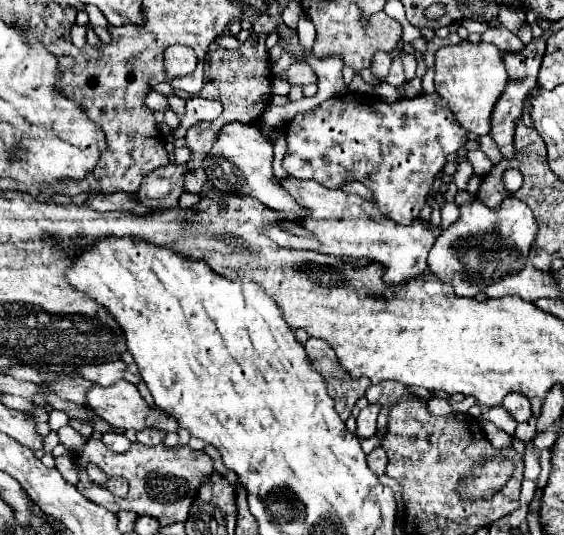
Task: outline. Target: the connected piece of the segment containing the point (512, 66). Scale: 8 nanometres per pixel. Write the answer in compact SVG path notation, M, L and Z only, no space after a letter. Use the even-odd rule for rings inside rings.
M535 39L531 41L529 45L525 45L521 51L517 53L505 53L503 55L503 61L505 61L505 67L507 67L507 73L509 73L509 81L507 81L507 87L501 95L501 99L497 101L495 109L493 109L493 115L491 115L491 137L493 141L497 143L501 155L505 159L513 159L513 133L515 133L515 125L517 125L517 119L521 117L521 109L523 109L523 101L527 97L527 93L537 87L537 71L541 67L541 59L543 59L543 53L545 53L546 42L541 39Z

